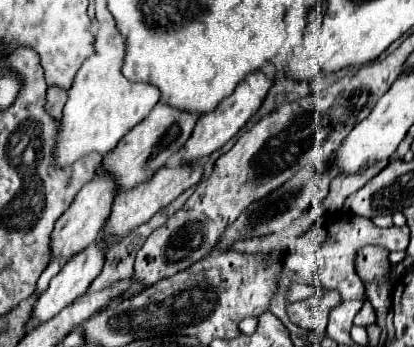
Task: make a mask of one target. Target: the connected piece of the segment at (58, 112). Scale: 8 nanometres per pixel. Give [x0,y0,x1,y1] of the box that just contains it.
[45,86,67,120]

